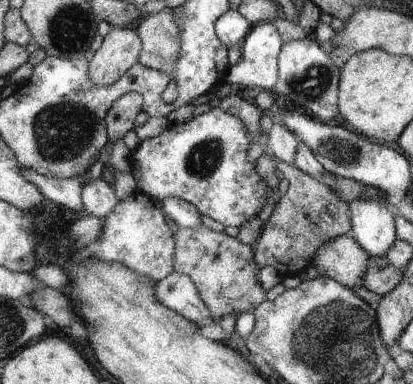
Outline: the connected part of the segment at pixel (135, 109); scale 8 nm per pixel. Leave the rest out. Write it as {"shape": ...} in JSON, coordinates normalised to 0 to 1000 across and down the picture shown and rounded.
{"shape":[[[305,242],[271,268],[271,279],[257,289],[252,305],[252,326],[262,336],[262,367],[276,372],[276,362],[300,357],[300,346],[320,336],[324,305],[344,289],[344,268],[349,253],[339,242]]]}

